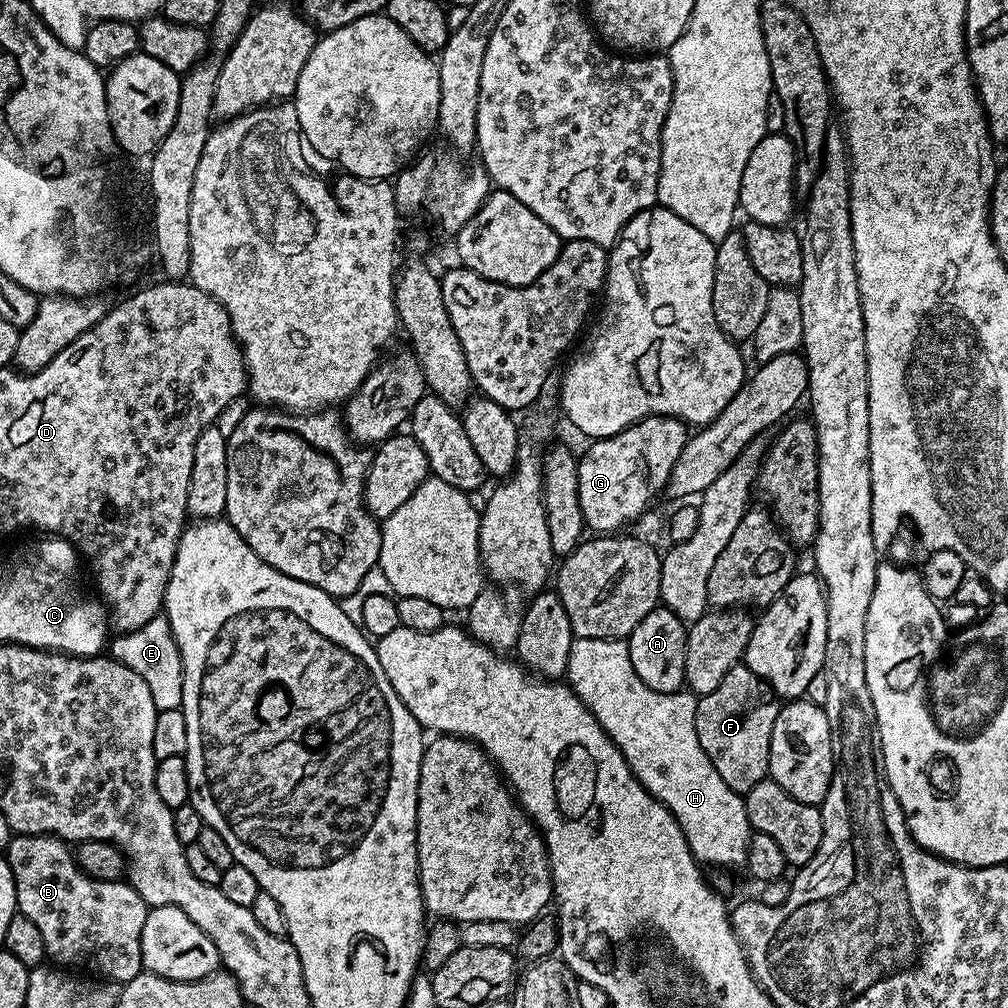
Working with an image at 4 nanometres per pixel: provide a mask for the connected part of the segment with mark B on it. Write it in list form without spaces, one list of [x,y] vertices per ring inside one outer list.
[[[13,835],[8,841],[6,859],[14,878],[19,915],[30,918],[30,922],[38,926],[44,943],[44,955],[49,961],[117,982],[127,982],[140,973],[144,968],[142,926],[146,926],[150,906],[131,884],[123,879],[90,878],[77,864],[73,849],[58,836]]]

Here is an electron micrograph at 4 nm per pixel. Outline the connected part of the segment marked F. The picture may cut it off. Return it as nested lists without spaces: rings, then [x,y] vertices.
[[[743,662],[726,670],[721,684],[697,699],[698,742],[702,742],[706,758],[714,762],[714,770],[722,774],[722,782],[726,782],[730,790],[746,794],[768,776],[770,734],[774,734],[774,722],[781,707],[776,691]]]

